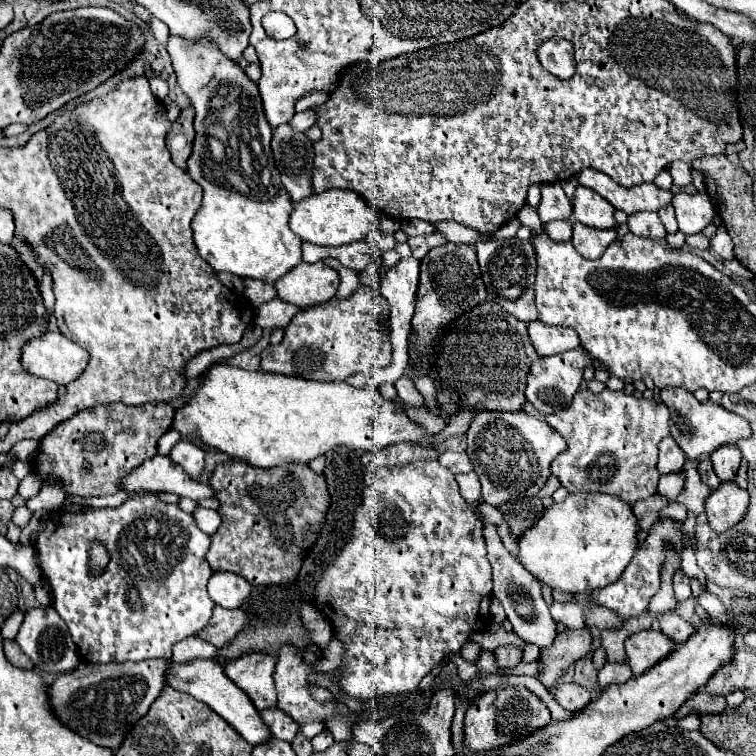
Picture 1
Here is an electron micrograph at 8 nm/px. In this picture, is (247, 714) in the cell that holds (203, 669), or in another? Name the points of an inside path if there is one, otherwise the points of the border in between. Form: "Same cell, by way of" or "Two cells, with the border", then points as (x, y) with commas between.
Same cell, by way of (224, 692)

